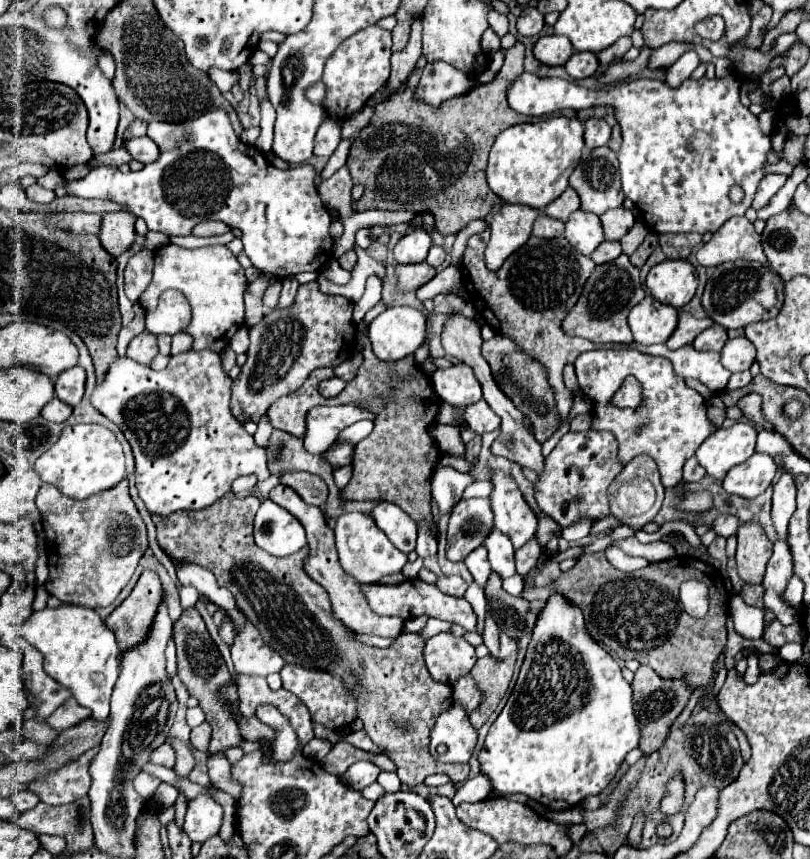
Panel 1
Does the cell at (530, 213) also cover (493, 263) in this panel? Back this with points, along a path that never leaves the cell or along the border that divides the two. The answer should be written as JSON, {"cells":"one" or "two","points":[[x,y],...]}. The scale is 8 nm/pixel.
{"cells":"one","points":[[504,251]]}

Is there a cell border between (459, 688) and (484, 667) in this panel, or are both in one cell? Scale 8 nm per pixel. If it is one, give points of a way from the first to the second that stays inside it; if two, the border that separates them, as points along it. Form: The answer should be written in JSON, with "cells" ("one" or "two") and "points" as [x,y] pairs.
{"cells":"two","points":[[468,713],[473,712],[473,710],[477,708],[481,701],[480,690],[478,689],[478,686],[475,684],[474,678],[470,677],[470,675]]}

